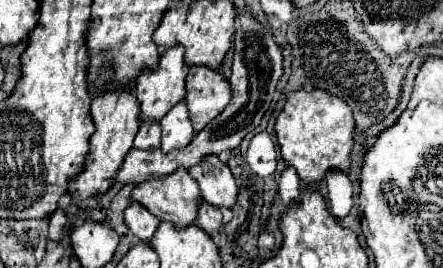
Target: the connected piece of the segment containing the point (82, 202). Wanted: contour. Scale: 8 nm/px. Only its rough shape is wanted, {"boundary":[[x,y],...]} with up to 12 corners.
{"boundary":[[134,88],[92,100],[94,134],[70,184],[78,206],[114,184],[140,126]]}

